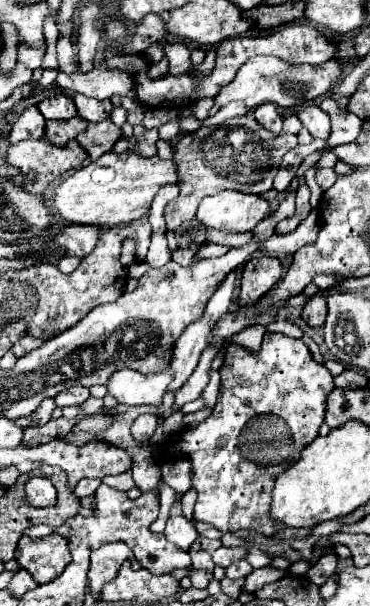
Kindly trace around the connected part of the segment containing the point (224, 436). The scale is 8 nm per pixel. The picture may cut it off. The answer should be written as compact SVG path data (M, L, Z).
M265 333L263 345L257 353L247 353L241 345L229 345L225 353L221 373L221 389L213 413L197 427L183 429L175 437L167 437L161 445L167 459L187 459L193 467L193 489L197 491L197 503L193 517L197 521L211 523L219 531L257 531L277 543L261 545L269 557L285 557L291 563L301 555L291 549L295 539L309 539L313 527L277 527L269 515L271 491L279 473L297 463L301 451L319 435L319 427L325 419L325 395L335 387L333 375L325 365L317 363L307 345L301 339L291 339L281 333Z

